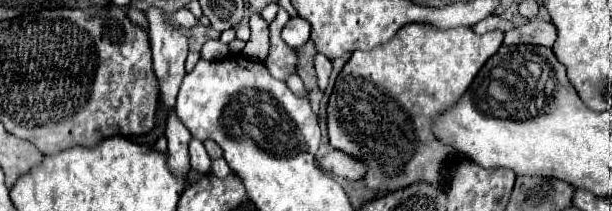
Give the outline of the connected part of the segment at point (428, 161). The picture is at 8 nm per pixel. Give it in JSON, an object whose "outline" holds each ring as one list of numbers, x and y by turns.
{"outline":[[410,23,388,43,372,51,354,51,328,101,330,145,368,163,364,183,378,195,414,181,438,185,444,161,456,151,432,135,430,123,436,113,460,99,486,59,498,51,502,39,502,31,478,35,472,27,438,29,430,23]]}

